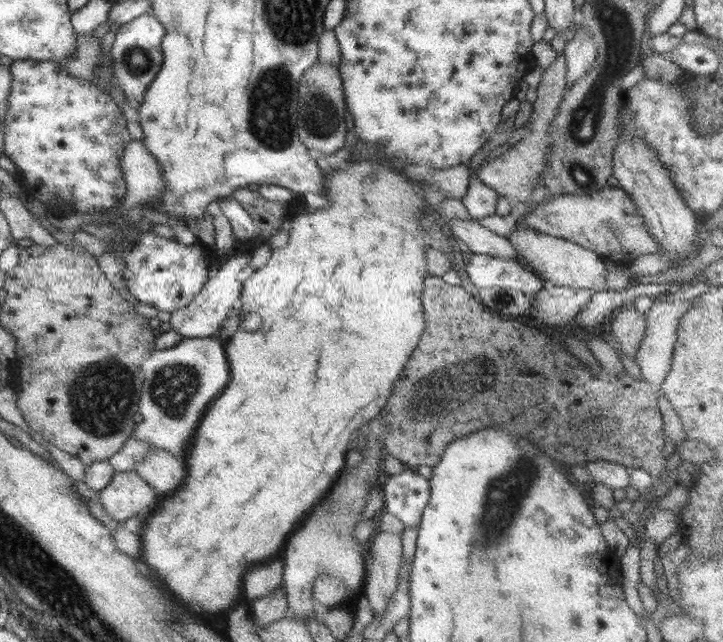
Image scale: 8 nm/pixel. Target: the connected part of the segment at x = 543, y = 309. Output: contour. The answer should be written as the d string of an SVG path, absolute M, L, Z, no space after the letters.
M544 286L531 300L536 322L545 327L565 327L574 322L596 292L574 287Z

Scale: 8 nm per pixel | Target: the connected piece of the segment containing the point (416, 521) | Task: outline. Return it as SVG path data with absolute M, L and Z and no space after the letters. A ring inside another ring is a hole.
M406 469L385 477L380 488L386 503L385 512L397 516L406 529L418 527L430 500L429 480Z

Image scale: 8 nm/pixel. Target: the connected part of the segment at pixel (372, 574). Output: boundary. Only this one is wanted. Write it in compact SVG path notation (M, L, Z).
M376 531L374 536L370 539L368 548L369 560L365 579L366 589L364 595L370 602L372 614L376 617L386 613L386 607L388 607L388 603L391 601L391 598L398 586L399 572L404 560L401 533L393 532L390 534Z

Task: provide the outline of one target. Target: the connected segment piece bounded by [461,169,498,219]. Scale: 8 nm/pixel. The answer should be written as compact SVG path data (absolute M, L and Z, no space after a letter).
M475 169L474 175L469 177L468 190L461 198L470 216L476 219L492 216L496 210L497 198L497 192L488 188L488 186L478 178L478 169Z

